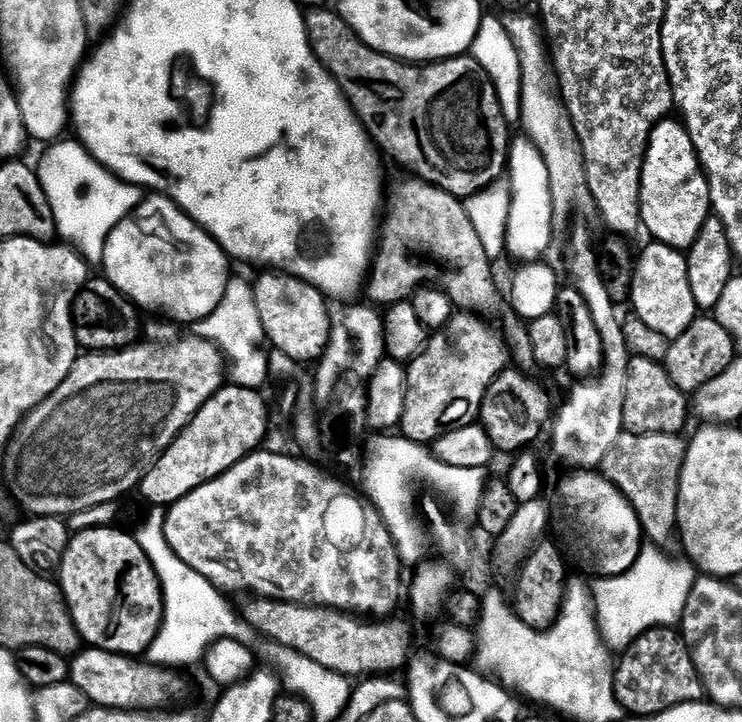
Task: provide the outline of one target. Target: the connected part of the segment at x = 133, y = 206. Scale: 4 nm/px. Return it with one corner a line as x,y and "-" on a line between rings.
61,139
59,142
53,143
49,148
52,149
45,154
44,161
38,164
38,175
52,203
59,235
63,237
65,241
71,242
81,249
103,249
110,233
113,232
130,213
140,207
142,203
141,189
135,184
130,184
128,181
120,179
115,172
108,171
104,165
99,164
99,162
89,154
83,144
77,142
75,139

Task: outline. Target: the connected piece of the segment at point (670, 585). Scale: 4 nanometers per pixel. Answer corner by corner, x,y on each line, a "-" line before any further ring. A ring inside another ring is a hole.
652,546
645,547
640,554
640,561
637,562
635,568
630,572
624,573
619,578
604,578
601,579
601,584
598,583
594,588
596,598
596,606
600,609
600,619
605,622
610,622
620,631
620,640
625,646
631,645
636,637
644,635
652,628
662,628
665,626
675,625
676,619
685,615
688,607
688,599
692,593
692,588
695,586
698,579
698,572
695,567
680,568
680,564
676,560
664,560
664,556
660,552
655,552
-
652,563
660,564
660,568
652,568

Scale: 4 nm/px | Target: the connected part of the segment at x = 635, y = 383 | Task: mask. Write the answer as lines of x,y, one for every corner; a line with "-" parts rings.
635,355
630,360
625,427
635,433
680,434
686,429
692,406
689,395
673,382
667,367
657,359

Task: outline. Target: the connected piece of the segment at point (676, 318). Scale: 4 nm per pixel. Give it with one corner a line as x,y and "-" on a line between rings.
652,242
648,249
639,254
635,265
630,291
630,304
636,307
635,315
648,327
662,335
675,338
698,318
696,298
690,284
688,258
681,249
671,248
668,244

